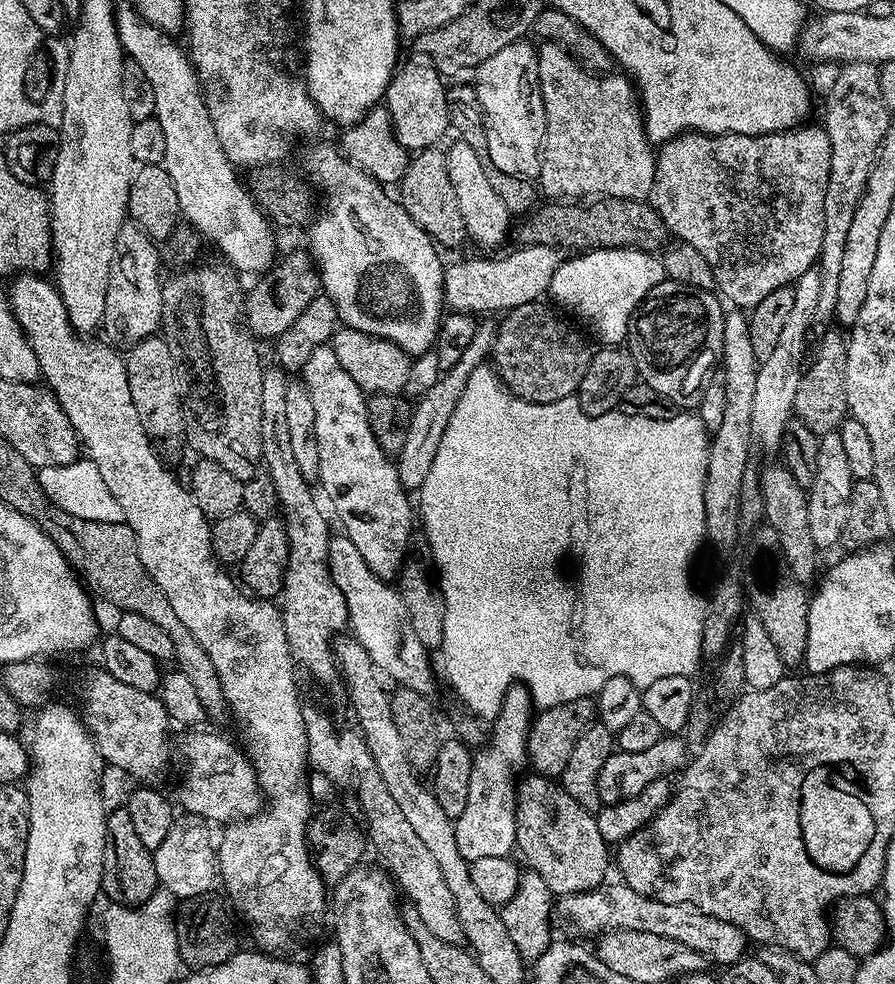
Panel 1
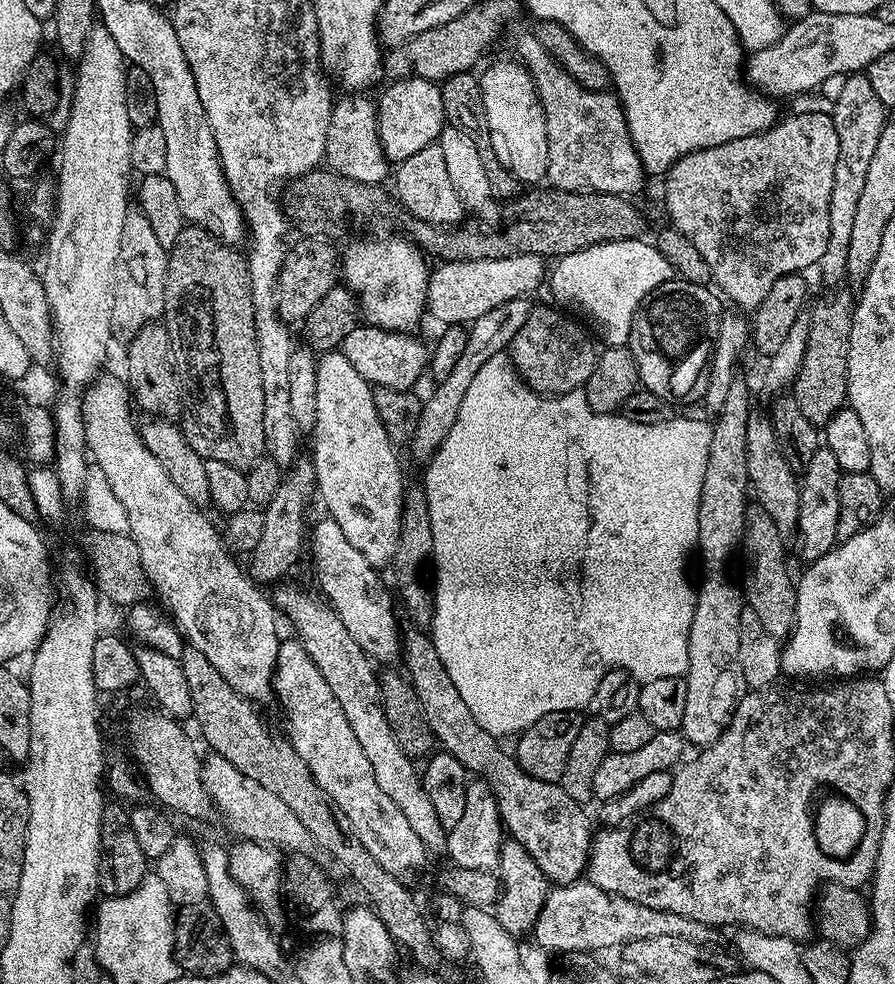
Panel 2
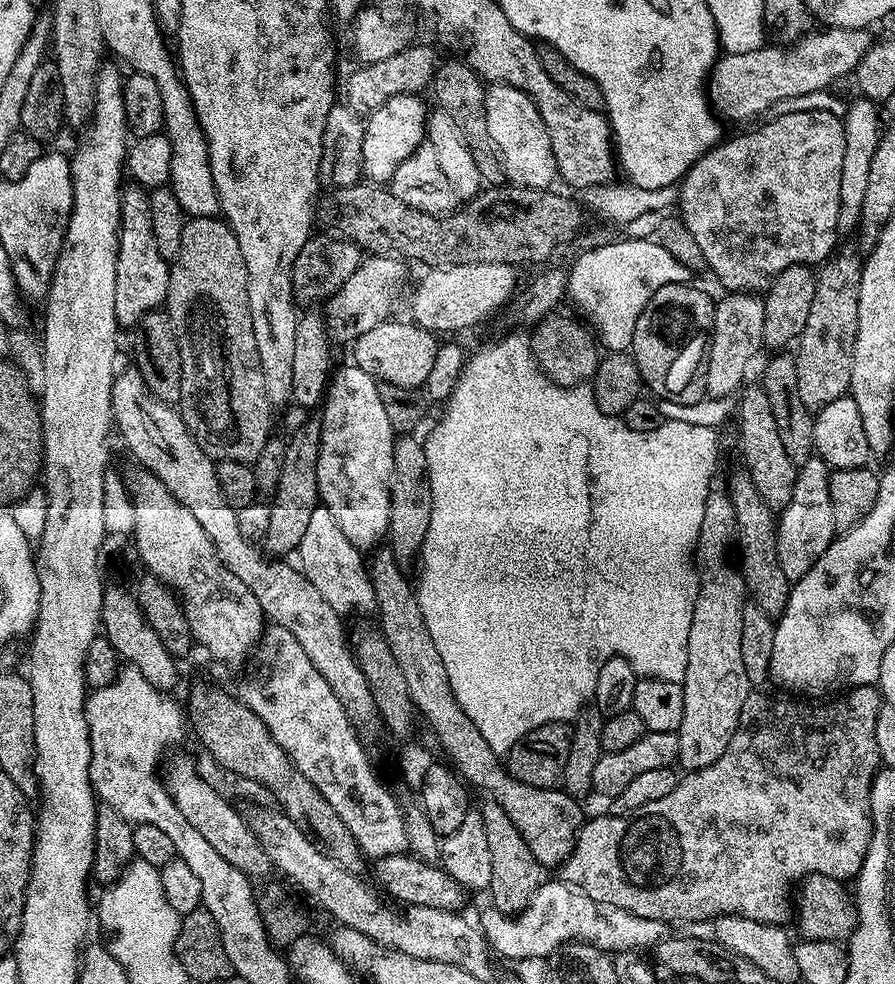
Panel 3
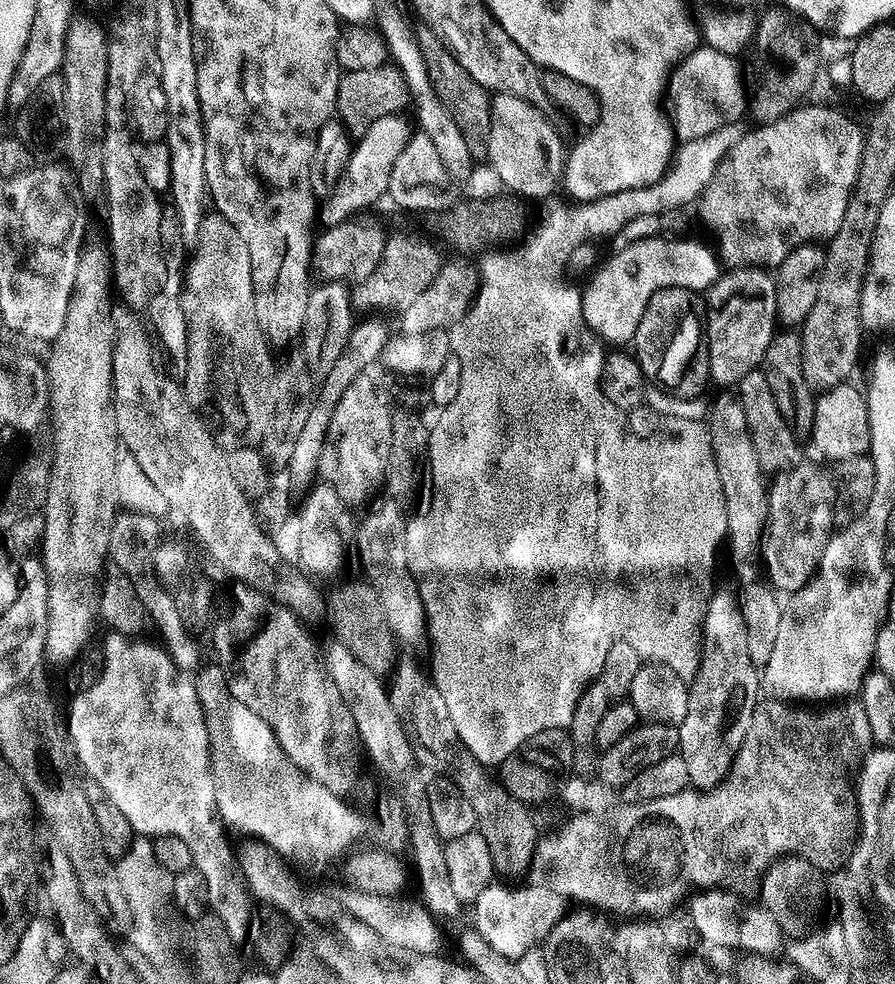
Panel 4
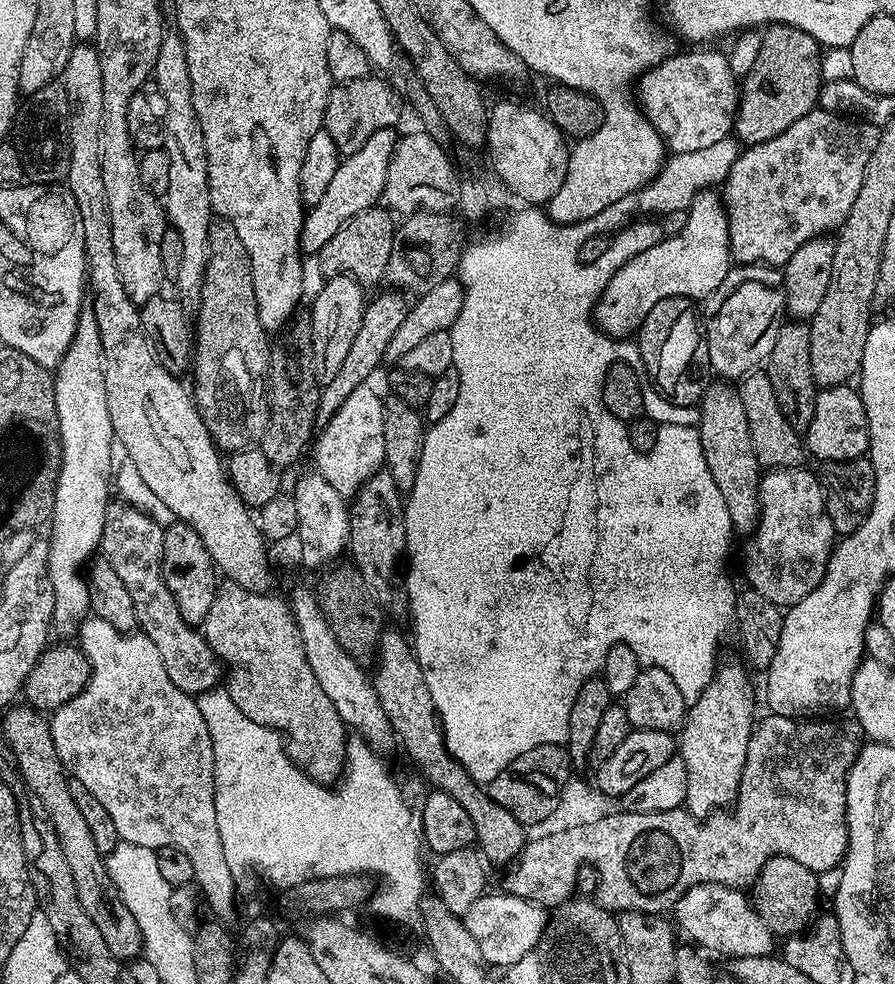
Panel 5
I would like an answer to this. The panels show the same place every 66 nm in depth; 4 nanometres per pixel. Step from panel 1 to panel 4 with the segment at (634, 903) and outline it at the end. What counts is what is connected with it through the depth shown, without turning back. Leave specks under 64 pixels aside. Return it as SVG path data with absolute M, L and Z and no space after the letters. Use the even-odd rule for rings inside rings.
M493 882L478 894L474 902L471 922L474 929L498 952L512 961L543 945L551 930L566 915L565 901L555 892L536 888L518 888L511 892Z

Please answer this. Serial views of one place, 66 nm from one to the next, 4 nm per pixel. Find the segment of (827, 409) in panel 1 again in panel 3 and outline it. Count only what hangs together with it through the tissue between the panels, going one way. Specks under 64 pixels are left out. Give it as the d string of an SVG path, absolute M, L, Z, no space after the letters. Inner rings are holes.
M855 247L843 248L839 249L838 254L823 261L819 269L814 302L810 302L810 315L806 318L806 326L799 332L798 343L795 345L797 348L794 348L798 394L813 414L819 412L822 406L830 406L830 402L849 395L850 366L858 334L862 260L856 257Z

